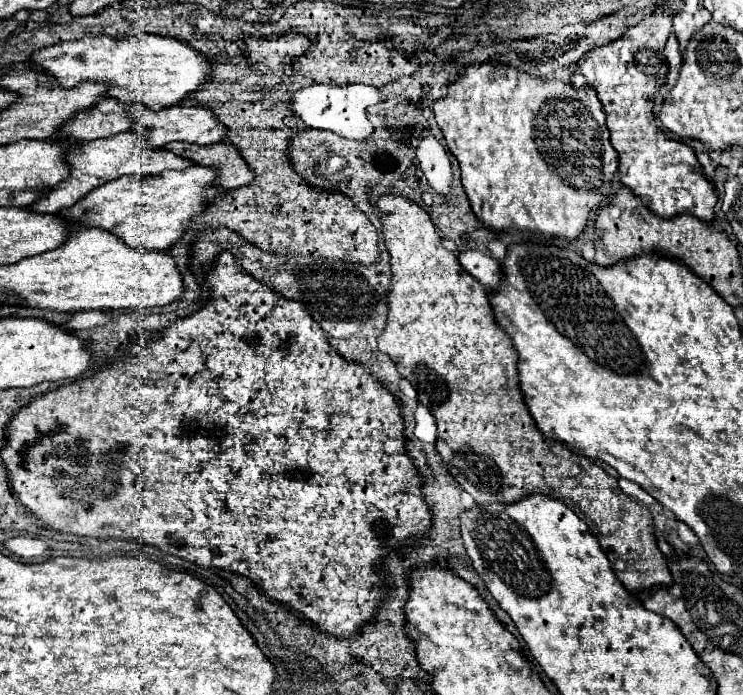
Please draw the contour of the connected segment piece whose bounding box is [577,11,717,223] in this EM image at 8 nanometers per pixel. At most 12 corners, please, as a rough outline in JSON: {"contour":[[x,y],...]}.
{"contour":[[671,11],[577,65],[607,113],[621,183],[659,217],[711,223],[693,149],[653,115]]}

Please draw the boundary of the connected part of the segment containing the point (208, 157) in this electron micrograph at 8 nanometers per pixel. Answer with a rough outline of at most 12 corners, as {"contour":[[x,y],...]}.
{"contour":[[169,143],[167,149],[197,165],[217,165],[221,187],[237,189],[253,181],[239,149]]}

